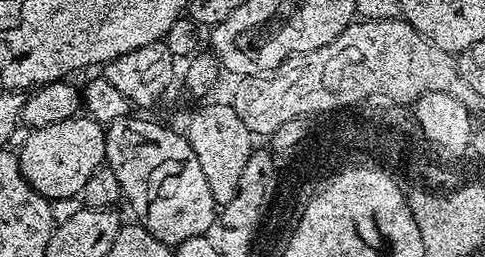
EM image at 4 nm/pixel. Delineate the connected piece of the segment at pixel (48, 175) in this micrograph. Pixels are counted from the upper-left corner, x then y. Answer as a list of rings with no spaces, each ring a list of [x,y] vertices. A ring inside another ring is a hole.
[[[75,117],[68,121],[59,121],[57,125],[44,125],[44,129],[33,129],[22,143],[22,151],[17,152],[18,164],[22,176],[44,196],[45,199],[70,199],[81,196],[84,181],[92,177],[98,167],[103,166],[106,158],[106,132],[103,124],[89,117]]]

